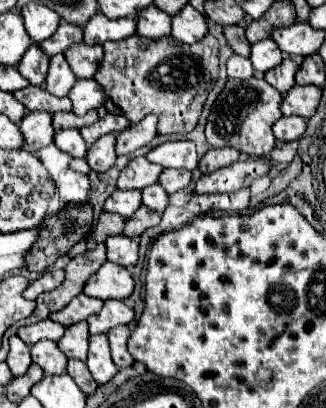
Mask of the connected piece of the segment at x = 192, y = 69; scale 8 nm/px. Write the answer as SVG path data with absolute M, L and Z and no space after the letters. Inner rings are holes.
M134 34L124 40L118 40L118 42L108 40L108 42L104 42L104 58L94 74L94 80L102 86L104 94L114 102L114 106L120 110L120 114L124 114L132 124L140 122L146 114L158 116L158 134L192 132L196 128L198 116L202 112L204 96L214 86L216 78L218 78L218 40L210 34L206 34L200 42L196 42L192 46L182 44L170 36L148 40L148 38ZM116 58L126 58L128 66L124 72L118 72L112 68L112 62Z

